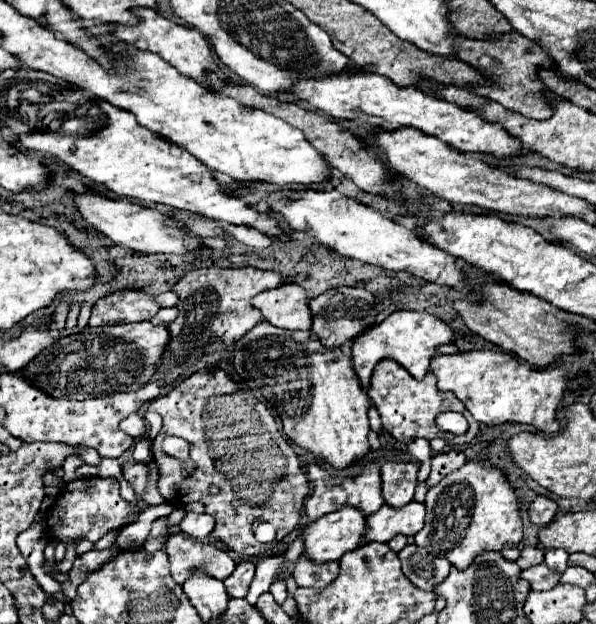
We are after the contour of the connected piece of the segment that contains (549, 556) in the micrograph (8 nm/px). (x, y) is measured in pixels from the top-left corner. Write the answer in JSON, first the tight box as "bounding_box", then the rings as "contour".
{"bounding_box":[544,549,568,573],"contour":[[[548,549],[544,563],[546,563],[550,569],[554,569],[554,571],[564,573],[566,567],[568,567],[568,565],[566,565],[566,563],[568,563],[568,553],[562,551],[562,549]]]}

